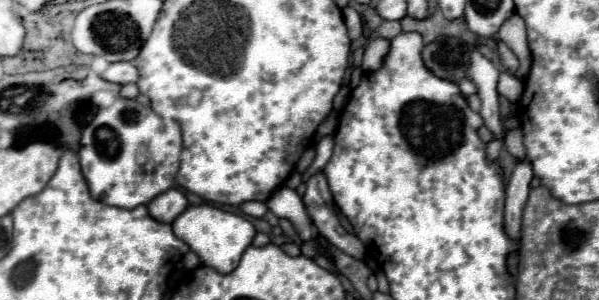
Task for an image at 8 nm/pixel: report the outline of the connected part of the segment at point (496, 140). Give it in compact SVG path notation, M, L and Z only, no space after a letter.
M473 52L467 76L477 84L477 90L479 90L477 94L481 98L483 124L493 134L493 140L487 144L487 158L495 162L499 158L499 150L503 148L503 126L501 126L499 102L497 102L497 90L495 90L499 68L491 60L487 60L481 52Z

